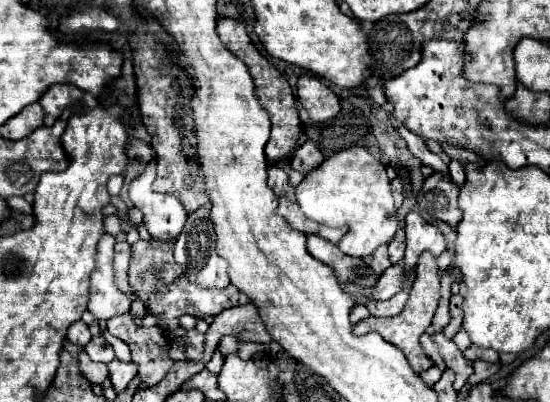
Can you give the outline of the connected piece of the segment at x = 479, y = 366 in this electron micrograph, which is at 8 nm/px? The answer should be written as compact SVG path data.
M475 360L473 362L473 374L469 376L469 384L479 384L479 382L491 378L499 368L501 368L501 364L493 364L493 362L485 362L485 360Z

